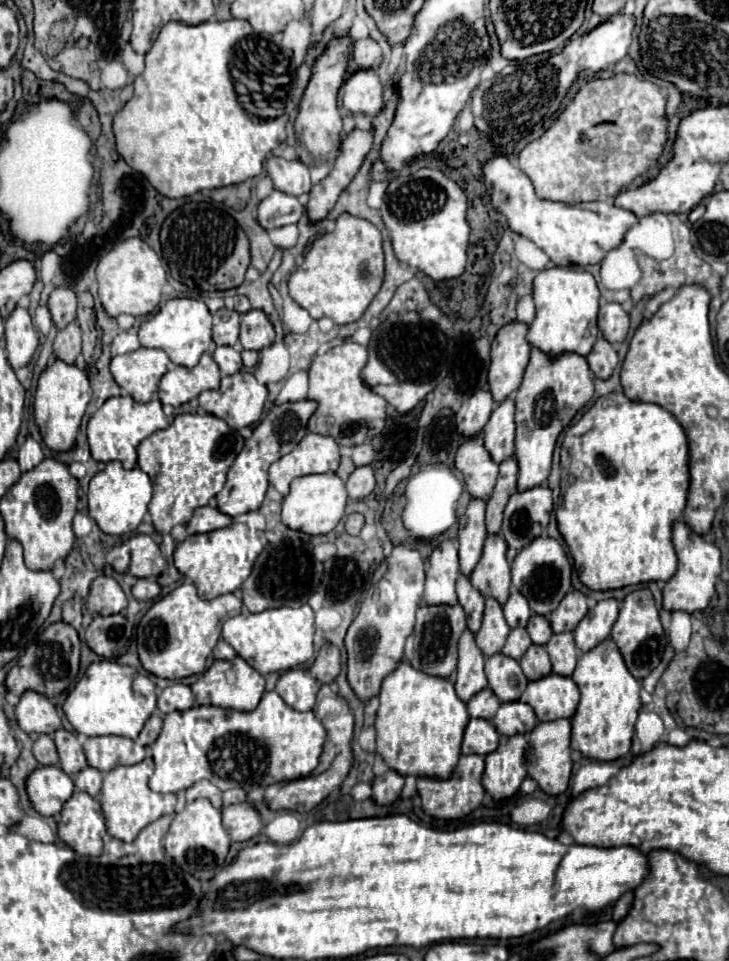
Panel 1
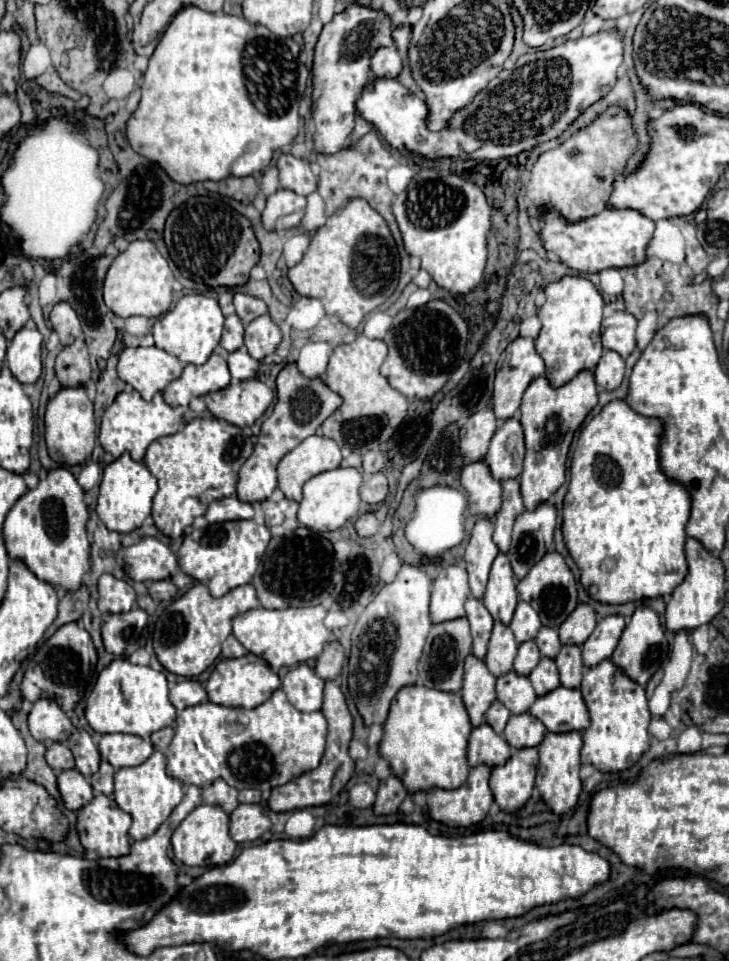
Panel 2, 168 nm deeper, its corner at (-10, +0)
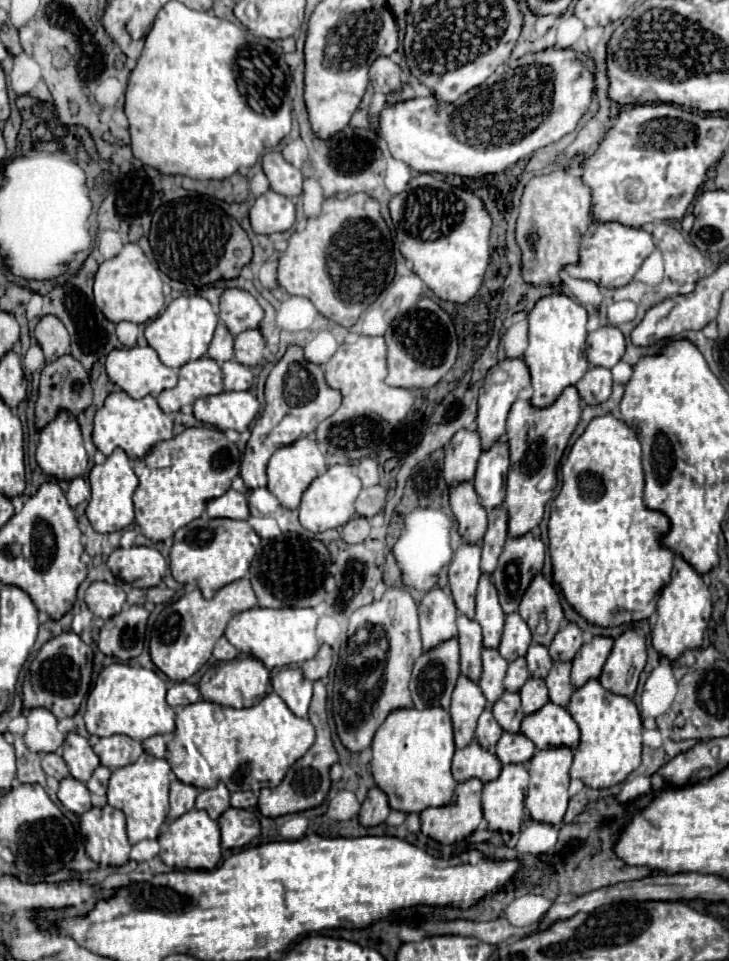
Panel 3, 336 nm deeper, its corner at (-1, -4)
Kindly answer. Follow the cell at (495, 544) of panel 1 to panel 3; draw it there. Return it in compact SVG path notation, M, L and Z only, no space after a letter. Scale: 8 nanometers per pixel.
M482 574L478 592L476 592L476 622L482 626L482 644L486 648L498 648L504 628L504 612L498 604L498 592L494 592L494 584L490 576Z

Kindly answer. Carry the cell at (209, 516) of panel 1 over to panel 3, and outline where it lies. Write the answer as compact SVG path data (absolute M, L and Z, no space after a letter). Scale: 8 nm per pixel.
M228 490L220 498L214 498L206 508L210 518L234 518L234 520L248 520L248 502L246 496L238 490Z

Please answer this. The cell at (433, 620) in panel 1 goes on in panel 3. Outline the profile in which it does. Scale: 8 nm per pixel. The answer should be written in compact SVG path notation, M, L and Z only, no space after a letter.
M452 638L442 642L430 652L424 652L412 672L410 694L414 708L424 710L432 706L450 708L450 696L460 676L458 662L458 640Z

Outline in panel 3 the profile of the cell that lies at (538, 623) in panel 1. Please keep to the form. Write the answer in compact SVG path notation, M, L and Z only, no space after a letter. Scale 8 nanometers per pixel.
M532 644L526 654L526 664L528 664L528 672L532 678L546 678L548 670L552 666L548 648L540 646L540 644Z

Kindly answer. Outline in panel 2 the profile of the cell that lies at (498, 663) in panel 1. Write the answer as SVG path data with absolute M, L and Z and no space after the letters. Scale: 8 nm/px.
M511 670L497 678L497 698L507 704L507 708L511 708L511 714L519 714L529 710L537 694L527 676Z

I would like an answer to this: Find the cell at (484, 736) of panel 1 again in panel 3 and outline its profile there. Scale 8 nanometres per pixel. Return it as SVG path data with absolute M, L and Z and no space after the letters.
M472 742L466 748L454 752L452 760L452 776L456 782L466 782L470 778L478 778L482 782L492 782L500 776L502 764L494 752L484 750L478 742Z

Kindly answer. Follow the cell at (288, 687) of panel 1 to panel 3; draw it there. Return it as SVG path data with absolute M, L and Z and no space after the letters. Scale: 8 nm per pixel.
M298 666L280 670L272 676L272 690L282 696L286 706L294 712L294 716L304 718L308 712L308 704L312 698L312 682L302 676Z

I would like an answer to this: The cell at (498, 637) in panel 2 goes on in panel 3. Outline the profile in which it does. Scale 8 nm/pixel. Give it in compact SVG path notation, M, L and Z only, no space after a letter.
M484 648L482 650L482 664L484 664L484 672L482 672L482 678L478 682L484 698L488 700L488 704L494 704L502 698L504 694L504 674L506 674L506 668L508 668L508 662L500 656L498 650L490 650L490 648Z

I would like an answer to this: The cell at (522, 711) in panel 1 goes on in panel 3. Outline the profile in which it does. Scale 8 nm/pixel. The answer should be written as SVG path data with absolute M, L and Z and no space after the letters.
M504 732L498 744L494 746L494 754L502 764L524 764L534 756L536 746L522 734Z

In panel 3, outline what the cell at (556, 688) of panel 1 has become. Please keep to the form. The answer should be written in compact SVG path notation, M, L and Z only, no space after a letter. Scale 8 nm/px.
M552 702L522 720L522 734L532 740L538 750L552 746L576 748L580 742L578 724L574 724L566 708Z

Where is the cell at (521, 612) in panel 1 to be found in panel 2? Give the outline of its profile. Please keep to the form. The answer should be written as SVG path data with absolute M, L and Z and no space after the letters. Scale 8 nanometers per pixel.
M519 602L517 608L515 608L515 616L509 624L509 628L515 632L515 638L517 642L523 642L523 640L533 640L541 628L541 620L539 620L539 614L531 608L531 604L527 602Z

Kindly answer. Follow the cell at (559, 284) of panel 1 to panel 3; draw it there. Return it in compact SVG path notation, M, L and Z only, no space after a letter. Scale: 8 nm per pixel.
M564 294L544 296L536 302L528 314L528 348L524 352L524 362L532 378L532 398L530 404L536 408L546 408L556 402L564 388L574 386L588 370L586 360L586 310L578 302Z

